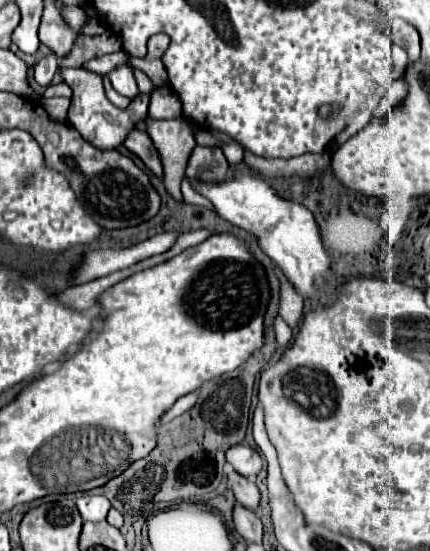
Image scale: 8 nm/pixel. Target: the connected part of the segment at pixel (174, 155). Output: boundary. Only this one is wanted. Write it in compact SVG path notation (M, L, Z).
M146 118L146 126L148 126L148 136L156 144L162 158L166 192L174 200L182 202L180 182L184 178L184 170L192 154L192 146L196 146L192 128L182 118L176 118L176 120Z

